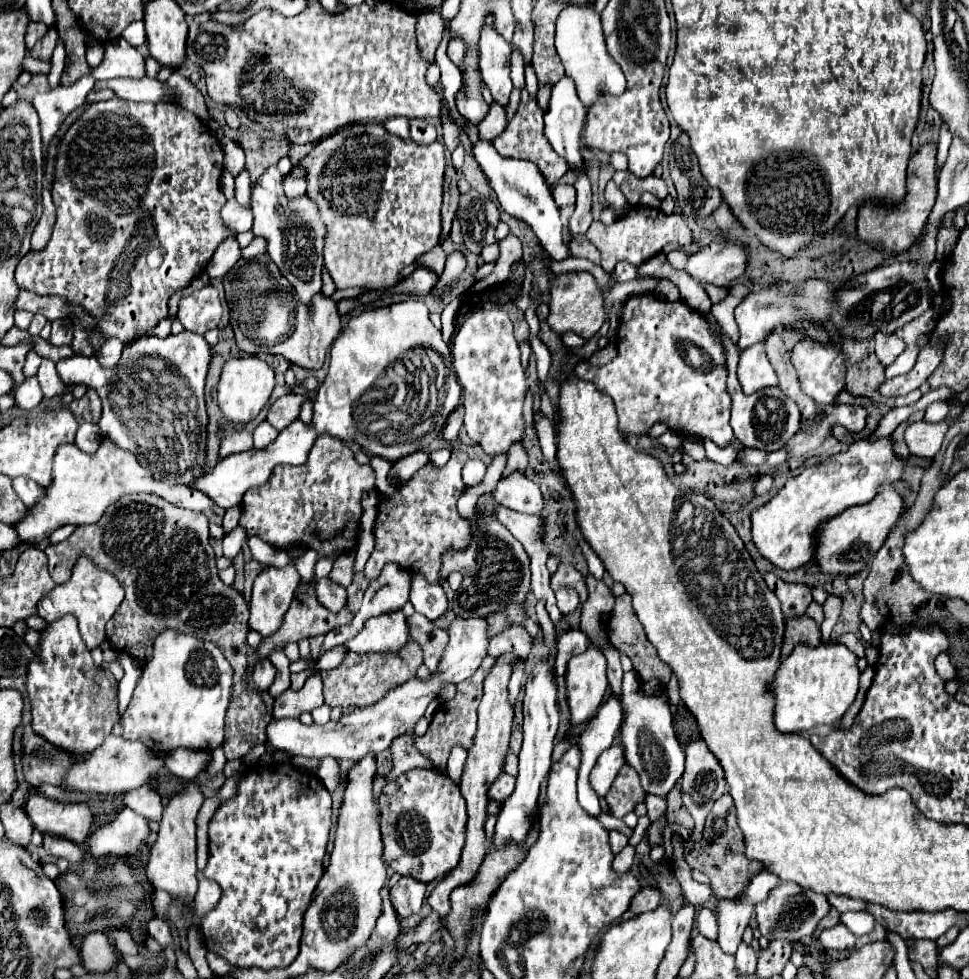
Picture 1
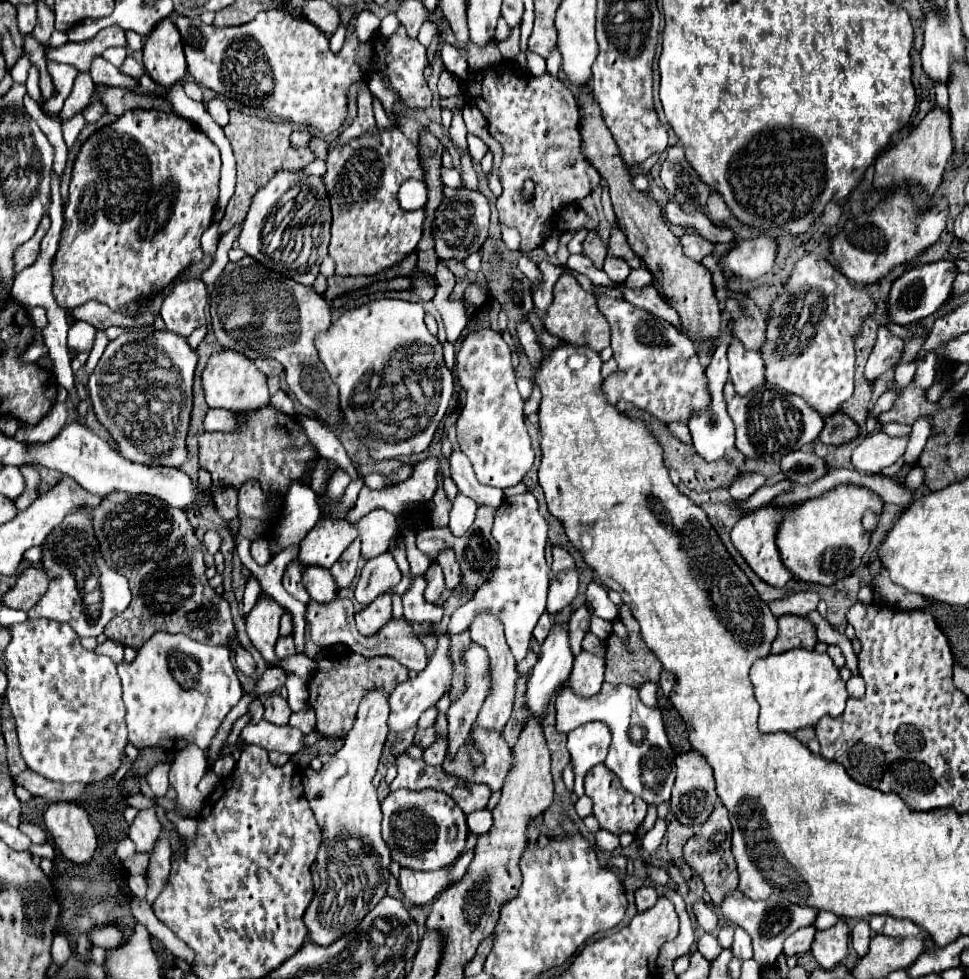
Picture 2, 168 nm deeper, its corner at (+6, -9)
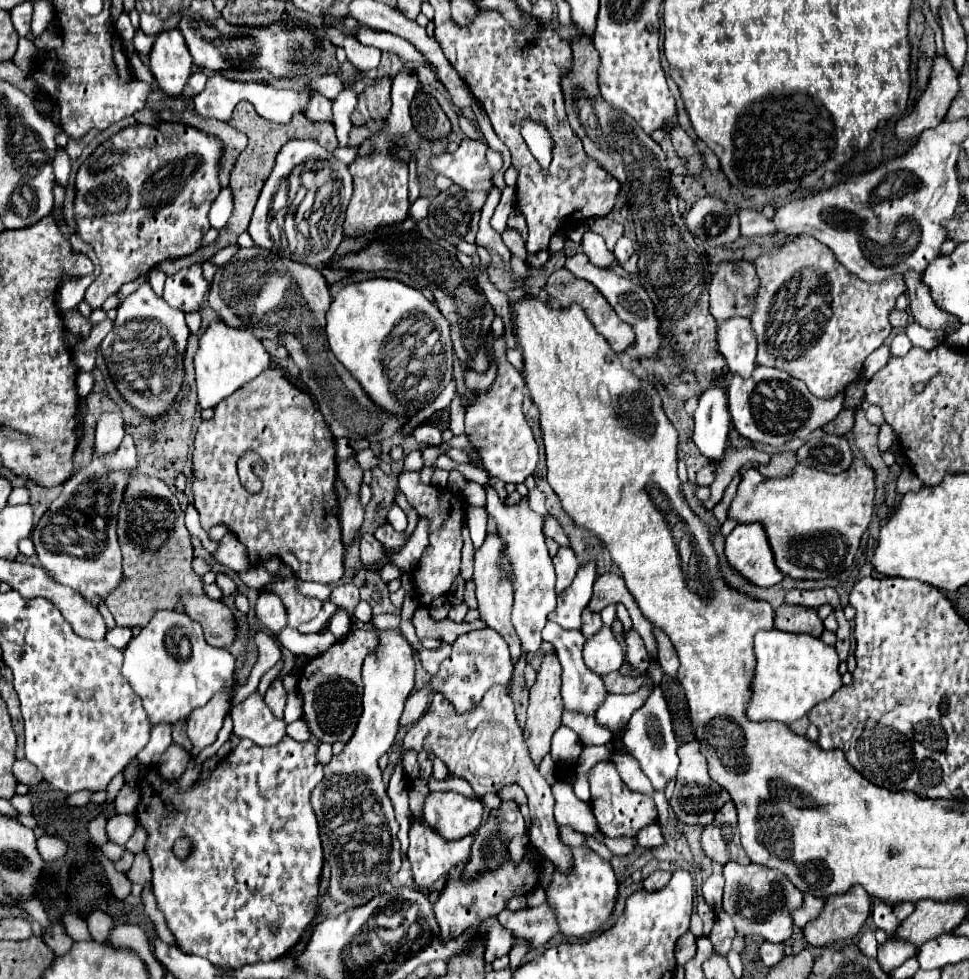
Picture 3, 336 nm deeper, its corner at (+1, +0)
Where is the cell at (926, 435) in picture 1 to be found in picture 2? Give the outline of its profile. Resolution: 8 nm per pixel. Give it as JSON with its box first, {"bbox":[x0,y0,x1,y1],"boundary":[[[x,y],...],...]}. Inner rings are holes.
{"bbox":[852,431,910,473],"boundary":[[[878,431],[860,441],[860,445],[852,453],[852,465],[858,471],[864,473],[880,473],[884,467],[898,461],[906,445],[910,441],[910,435],[904,437],[888,437],[886,433]]]}

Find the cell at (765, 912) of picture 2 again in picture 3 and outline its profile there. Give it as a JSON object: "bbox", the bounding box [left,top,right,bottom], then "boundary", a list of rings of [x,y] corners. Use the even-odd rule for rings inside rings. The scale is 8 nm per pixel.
{"bbox":[723,862,803,942],"boundary":[[[727,862],[723,868],[723,876],[723,910],[733,918],[737,934],[757,934],[769,942],[785,942],[791,936],[793,922],[789,918],[789,912],[803,904],[803,894],[791,884],[791,880],[783,872],[759,864],[741,866],[737,862]]]}

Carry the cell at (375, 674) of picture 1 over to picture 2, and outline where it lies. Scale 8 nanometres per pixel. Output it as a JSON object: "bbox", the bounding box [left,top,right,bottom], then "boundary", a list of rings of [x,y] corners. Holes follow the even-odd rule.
{"bbox":[308,653,408,737],"boundary":[[[344,653],[332,655],[318,661],[314,677],[308,681],[308,703],[316,711],[316,731],[324,733],[326,737],[340,737],[342,733],[350,731],[356,719],[356,711],[360,701],[370,691],[384,691],[390,693],[398,683],[408,679],[408,669],[392,657],[372,657],[366,659],[358,653]]]}

